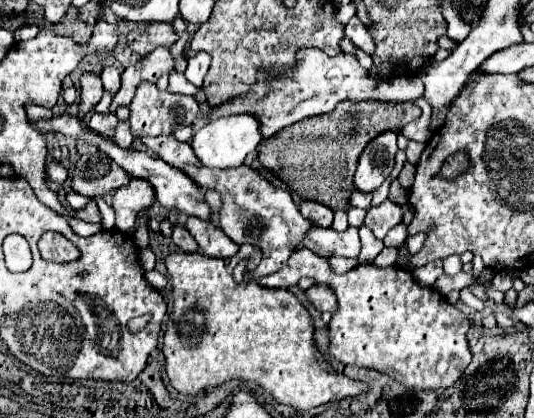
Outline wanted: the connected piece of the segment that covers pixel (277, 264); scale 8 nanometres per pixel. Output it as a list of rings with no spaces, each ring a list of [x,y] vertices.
[[[137,136],[137,140],[143,142],[147,148],[151,148],[167,164],[189,174],[189,178],[193,178],[201,188],[217,190],[223,196],[223,206],[221,206],[221,214],[219,214],[221,230],[235,244],[261,246],[263,260],[261,260],[261,266],[253,274],[249,274],[251,280],[281,270],[289,260],[293,246],[303,240],[303,236],[309,228],[313,228],[313,224],[301,216],[291,194],[287,190],[277,190],[275,186],[271,186],[253,168],[249,168],[249,166],[237,166],[233,170],[207,168],[201,162],[197,162],[197,156],[193,154],[193,148],[187,142],[179,142],[173,136],[155,136],[155,138]]]

